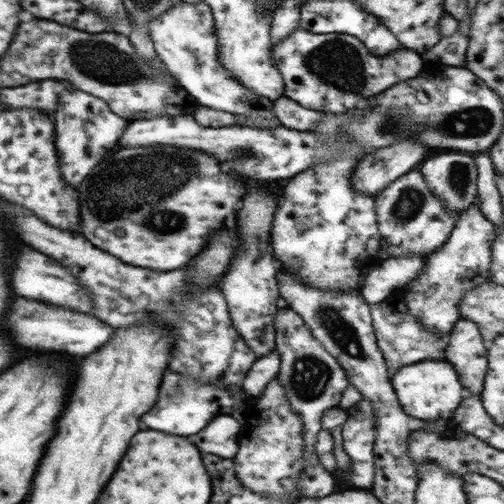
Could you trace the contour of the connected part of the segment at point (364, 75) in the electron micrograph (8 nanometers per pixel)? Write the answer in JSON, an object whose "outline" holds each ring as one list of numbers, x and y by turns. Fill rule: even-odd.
{"outline":[[298,28,273,48,276,67,284,79,284,95,304,108,344,114,364,105,397,82,416,77,427,64,416,51,403,48,388,56,373,55,359,38,348,34,313,34]]}

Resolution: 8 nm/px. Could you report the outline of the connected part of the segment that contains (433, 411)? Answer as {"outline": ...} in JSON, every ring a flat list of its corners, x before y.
{"outline":[[418,361,401,368,391,377,394,392,400,401,400,406,408,415,422,421,435,421,440,418,450,418,462,403,465,391,460,384,459,375,451,362]]}

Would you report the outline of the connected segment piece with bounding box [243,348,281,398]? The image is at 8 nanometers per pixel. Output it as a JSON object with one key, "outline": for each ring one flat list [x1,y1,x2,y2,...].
{"outline":[[275,348,266,355,258,356,244,378,244,390,256,398,264,391,268,382,277,377,280,373,280,366,280,353]]}

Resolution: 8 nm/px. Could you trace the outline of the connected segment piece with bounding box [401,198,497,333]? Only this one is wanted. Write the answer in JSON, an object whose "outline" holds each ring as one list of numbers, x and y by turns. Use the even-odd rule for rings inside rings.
{"outline":[[478,198,459,213,451,236,440,249,425,257,423,270,407,282,402,297,412,316,415,316,428,331,450,333,460,320,459,303,468,290,490,281,492,244,497,236,495,224,480,211]]}

